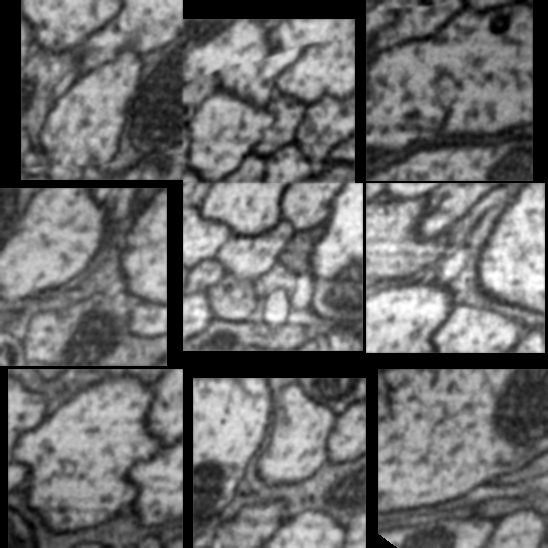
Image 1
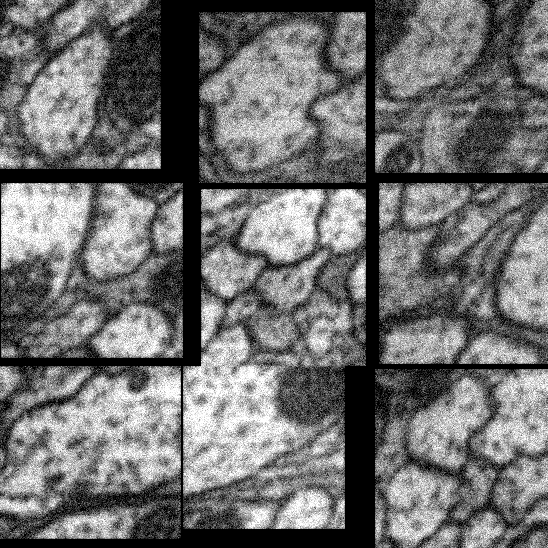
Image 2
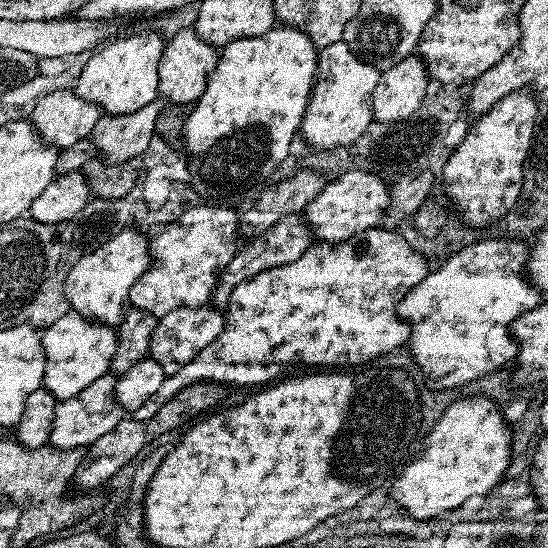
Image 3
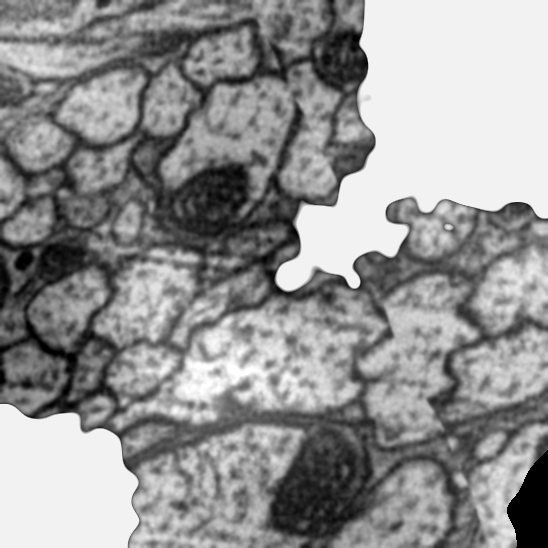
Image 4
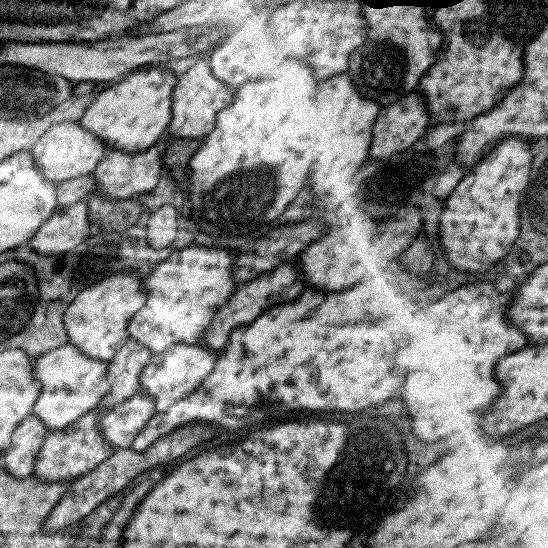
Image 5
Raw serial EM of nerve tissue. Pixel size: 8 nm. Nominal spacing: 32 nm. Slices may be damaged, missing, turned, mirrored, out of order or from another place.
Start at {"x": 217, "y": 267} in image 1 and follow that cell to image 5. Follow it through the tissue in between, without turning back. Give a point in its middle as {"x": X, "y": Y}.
{"x": 77, "y": 189}

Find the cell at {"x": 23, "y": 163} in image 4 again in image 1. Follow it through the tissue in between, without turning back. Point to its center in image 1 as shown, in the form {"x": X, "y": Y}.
{"x": 189, "y": 238}

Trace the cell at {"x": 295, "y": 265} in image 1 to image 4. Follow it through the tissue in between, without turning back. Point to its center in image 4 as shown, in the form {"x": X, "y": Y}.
{"x": 149, "y": 151}

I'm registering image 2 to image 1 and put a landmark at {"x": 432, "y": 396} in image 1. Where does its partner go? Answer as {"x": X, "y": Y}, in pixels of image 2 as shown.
{"x": 219, "y": 377}

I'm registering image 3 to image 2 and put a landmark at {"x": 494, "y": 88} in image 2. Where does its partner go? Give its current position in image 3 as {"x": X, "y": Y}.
{"x": 518, "y": 507}

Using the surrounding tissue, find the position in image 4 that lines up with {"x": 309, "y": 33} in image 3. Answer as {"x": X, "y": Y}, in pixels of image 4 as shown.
{"x": 280, "y": 46}

